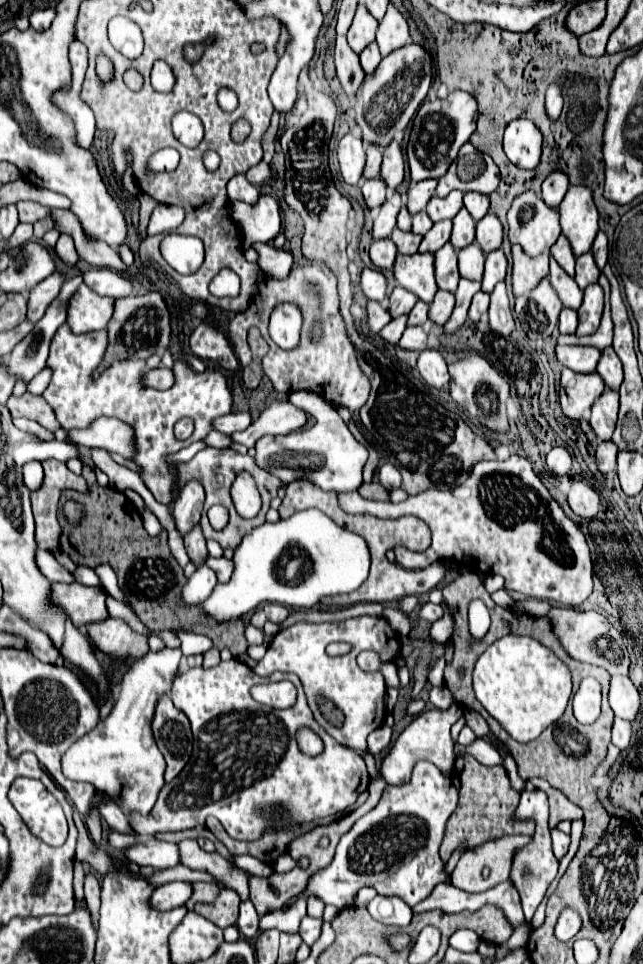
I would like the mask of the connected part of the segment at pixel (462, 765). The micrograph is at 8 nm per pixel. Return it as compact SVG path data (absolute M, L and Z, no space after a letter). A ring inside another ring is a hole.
M473 756L457 758L453 768L453 782L459 790L459 804L455 812L451 814L445 830L445 838L441 844L441 858L449 860L449 856L455 852L455 848L461 842L467 842L469 848L475 848L477 844L483 844L491 838L501 836L523 834L533 836L535 823L532 821L521 822L515 820L513 814L519 806L519 792L515 792L509 784L507 772L501 766L483 766ZM493 826L501 826L501 830L493 830Z

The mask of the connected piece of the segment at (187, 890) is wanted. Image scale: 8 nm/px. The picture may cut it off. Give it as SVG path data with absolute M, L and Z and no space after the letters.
M167 882L163 886L157 886L149 898L151 906L155 910L167 912L177 906L183 906L191 896L191 884L189 882Z

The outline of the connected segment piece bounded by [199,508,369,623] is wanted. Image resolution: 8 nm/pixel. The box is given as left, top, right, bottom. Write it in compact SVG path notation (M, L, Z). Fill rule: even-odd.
M309 508L293 514L287 520L279 520L275 524L265 522L257 526L237 546L233 564L235 572L231 580L225 584L217 584L213 594L199 604L203 614L218 623L243 617L253 608L257 608L259 602L277 602L283 606L307 610L315 608L323 596L349 594L357 590L369 574L369 550L359 534L337 526L321 510ZM291 546L297 546L307 554L311 562L311 572L297 580L285 582L279 574L279 560L283 554L289 552Z

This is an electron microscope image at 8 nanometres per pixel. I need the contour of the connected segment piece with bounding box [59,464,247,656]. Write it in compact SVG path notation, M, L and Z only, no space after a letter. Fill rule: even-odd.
M85 464L83 466L83 478L87 480L91 492L81 494L75 490L63 490L61 492L61 504L67 500L81 502L87 510L87 518L79 526L69 526L63 514L59 512L59 526L61 526L61 538L59 538L59 550L65 552L77 566L89 566L97 568L99 564L109 564L119 580L119 588L125 594L125 600L129 602L131 610L139 616L139 620L153 632L159 630L195 630L197 634L205 634L213 640L217 648L229 648L233 656L241 656L247 652L247 642L243 636L245 624L243 620L231 620L227 624L217 622L195 622L195 618L201 614L197 606L193 608L177 608L177 600L181 596L181 588L187 582L183 576L181 566L175 562L175 558L169 552L167 546L167 532L163 530L159 536L151 538L143 524L137 508L131 504L131 500L111 488L111 486L99 486L95 478L95 470ZM175 614L179 618L175 618Z

